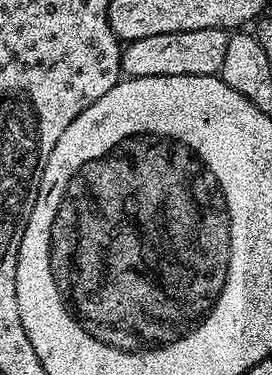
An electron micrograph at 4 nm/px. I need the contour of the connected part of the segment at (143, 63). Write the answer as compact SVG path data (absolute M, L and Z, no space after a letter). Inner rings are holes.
M222 28L210 30L182 30L174 34L150 34L150 38L129 40L120 53L120 71L128 78L151 76L214 76L222 70L222 57L226 54L229 33Z

